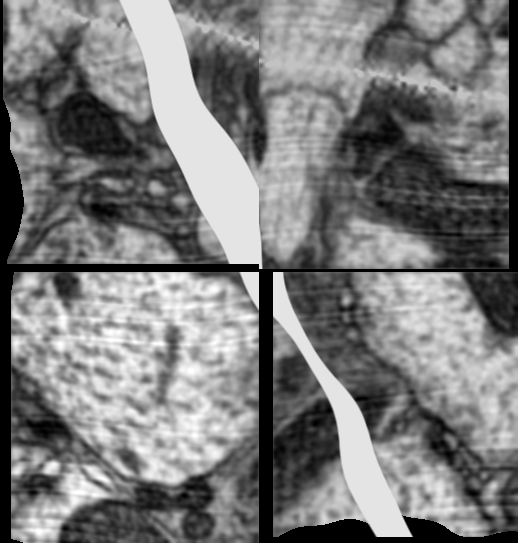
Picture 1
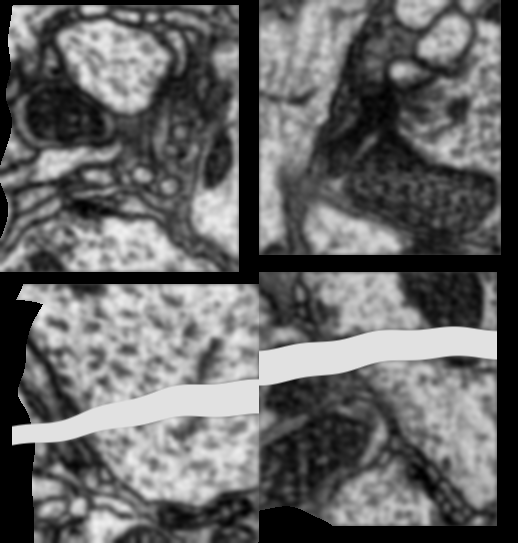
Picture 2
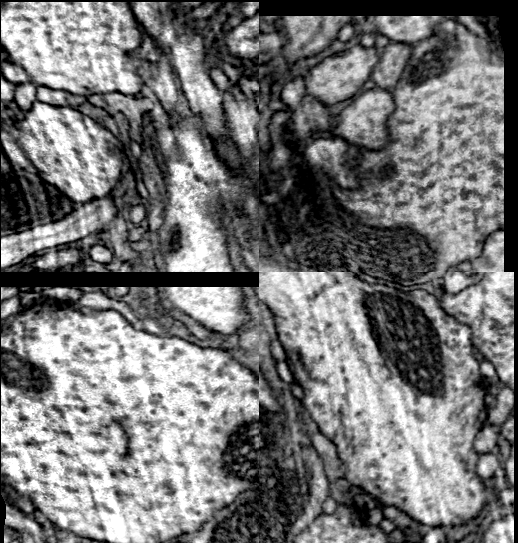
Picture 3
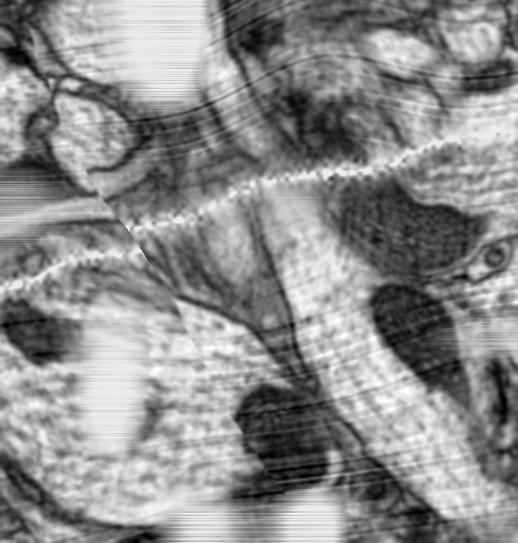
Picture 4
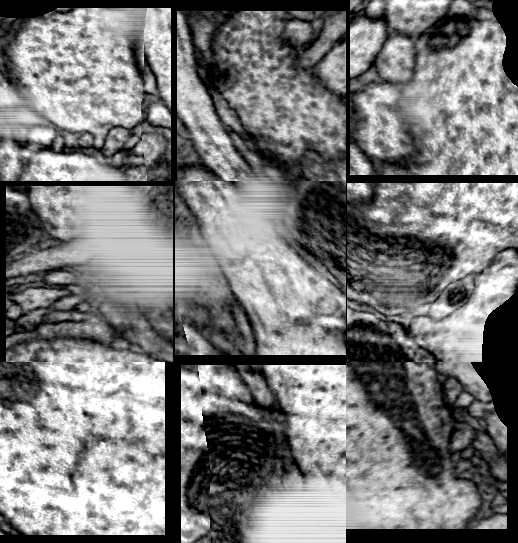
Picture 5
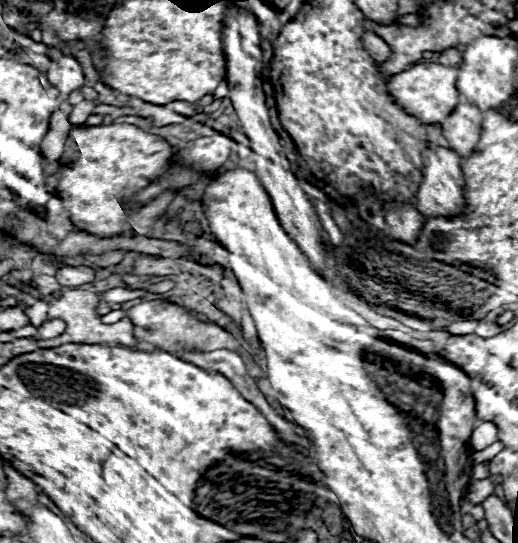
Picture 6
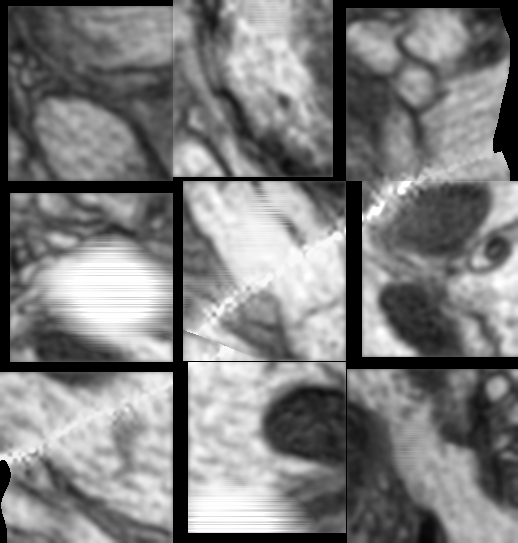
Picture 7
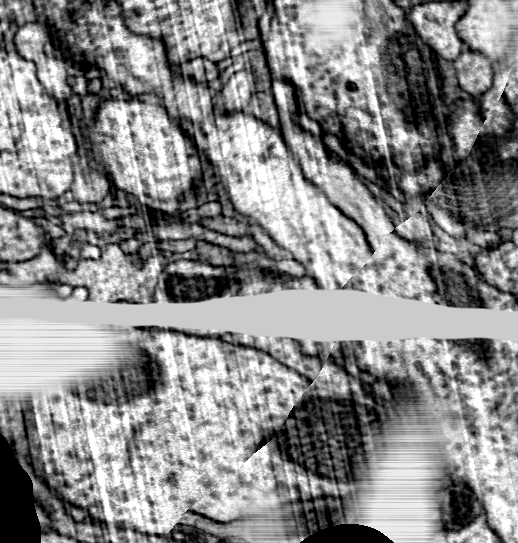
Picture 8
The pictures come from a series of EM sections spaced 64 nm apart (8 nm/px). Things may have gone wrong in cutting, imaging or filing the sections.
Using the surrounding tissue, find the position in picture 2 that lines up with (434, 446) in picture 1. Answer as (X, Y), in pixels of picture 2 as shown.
(418, 476)

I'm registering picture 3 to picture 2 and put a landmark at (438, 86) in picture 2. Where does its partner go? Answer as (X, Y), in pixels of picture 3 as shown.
(360, 154)

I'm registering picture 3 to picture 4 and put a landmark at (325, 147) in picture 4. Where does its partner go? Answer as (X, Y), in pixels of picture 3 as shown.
(293, 189)

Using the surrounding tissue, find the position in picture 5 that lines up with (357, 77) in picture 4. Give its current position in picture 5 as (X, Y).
(310, 114)

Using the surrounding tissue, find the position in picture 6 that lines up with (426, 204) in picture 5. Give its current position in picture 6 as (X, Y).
(463, 237)

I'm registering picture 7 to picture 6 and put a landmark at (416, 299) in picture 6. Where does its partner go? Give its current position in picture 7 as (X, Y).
(416, 238)

